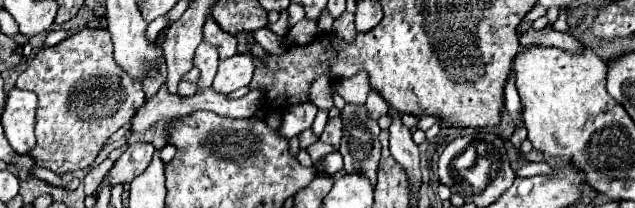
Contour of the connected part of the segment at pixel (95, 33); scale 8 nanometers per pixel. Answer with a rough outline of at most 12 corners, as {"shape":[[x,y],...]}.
{"shape":[[110,34],[38,52],[36,166],[88,168],[144,104]]}

